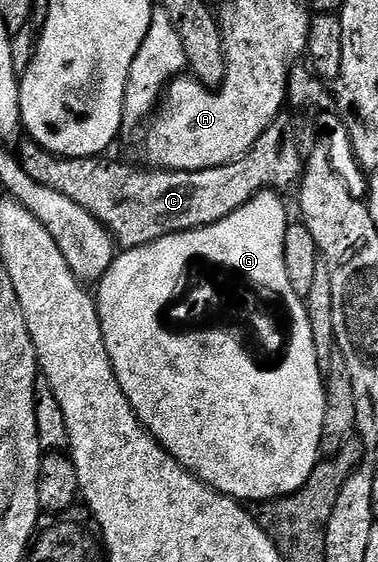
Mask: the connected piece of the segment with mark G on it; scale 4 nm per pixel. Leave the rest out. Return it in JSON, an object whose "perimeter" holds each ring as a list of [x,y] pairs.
{"perimeter":[[[277,190],[260,192],[239,210],[235,210],[235,214],[227,214],[227,218],[211,226],[203,226],[190,232],[176,232],[138,248],[124,249],[120,254],[114,255],[113,265],[103,274],[95,288],[103,342],[107,346],[115,378],[145,431],[190,474],[216,492],[232,496],[238,502],[264,502],[276,500],[279,496],[289,496],[299,490],[303,482],[307,482],[307,478],[311,478],[311,470],[315,470],[322,455],[321,431],[325,409],[323,365],[318,362],[315,354],[315,342],[311,338],[311,322],[304,299],[295,294],[287,279],[287,266],[283,262],[283,238],[289,229],[291,217],[281,196],[282,193]]]}

